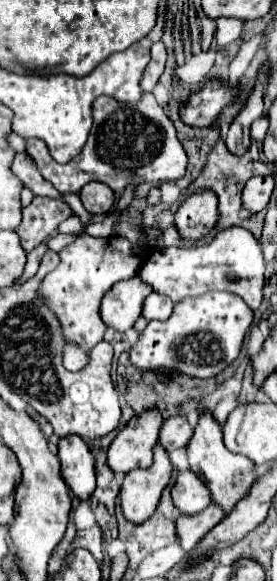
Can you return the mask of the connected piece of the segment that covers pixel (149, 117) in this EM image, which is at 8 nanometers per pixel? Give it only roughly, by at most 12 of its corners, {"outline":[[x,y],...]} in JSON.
{"outline":[[99,96],[81,154],[27,154],[59,192],[175,182],[187,154],[155,96]]}

